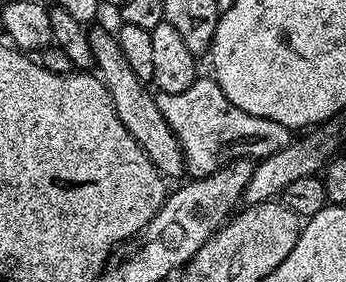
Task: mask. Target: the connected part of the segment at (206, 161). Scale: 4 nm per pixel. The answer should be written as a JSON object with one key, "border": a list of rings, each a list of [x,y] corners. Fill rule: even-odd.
{"border":[[[199,75],[192,86],[188,86],[188,90],[180,90],[180,94],[158,92],[156,99],[160,114],[164,114],[168,126],[172,126],[172,134],[176,134],[184,150],[186,172],[194,178],[207,176],[221,168],[227,159],[226,151],[245,140],[245,155],[261,158],[276,154],[276,150],[284,150],[292,139],[291,129],[280,126],[280,122],[272,122],[272,118],[256,118],[256,114],[248,114],[240,110],[240,106],[232,106],[232,102],[224,98],[224,90],[220,90],[218,83],[209,75]]]}

